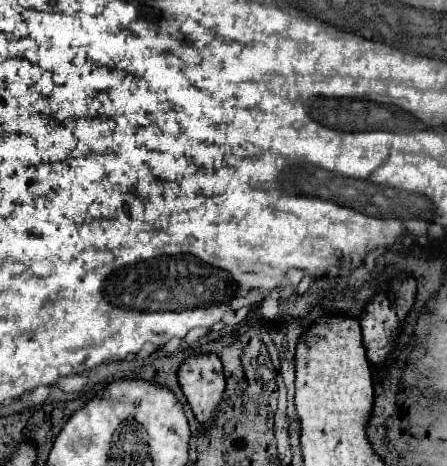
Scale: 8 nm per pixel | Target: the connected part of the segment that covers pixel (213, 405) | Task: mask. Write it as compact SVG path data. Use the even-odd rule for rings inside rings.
M216 355L186 359L178 371L178 381L196 419L202 425L212 423L226 387L220 359Z

